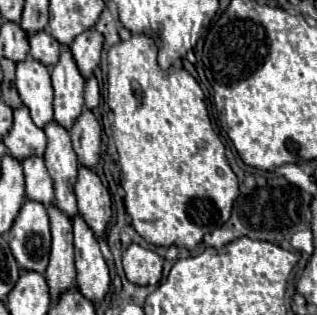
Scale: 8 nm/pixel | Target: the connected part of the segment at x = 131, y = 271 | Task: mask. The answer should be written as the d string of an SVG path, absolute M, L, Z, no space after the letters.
M131 244L123 254L123 270L135 286L155 286L161 280L163 258L157 252Z

